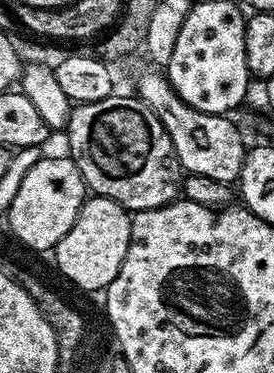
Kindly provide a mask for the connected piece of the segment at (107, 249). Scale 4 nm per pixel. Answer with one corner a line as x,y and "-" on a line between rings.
87,196
76,215
76,223
52,250
59,271
78,289
105,291
116,279
124,255
128,255
130,219
131,214
120,203
107,197

